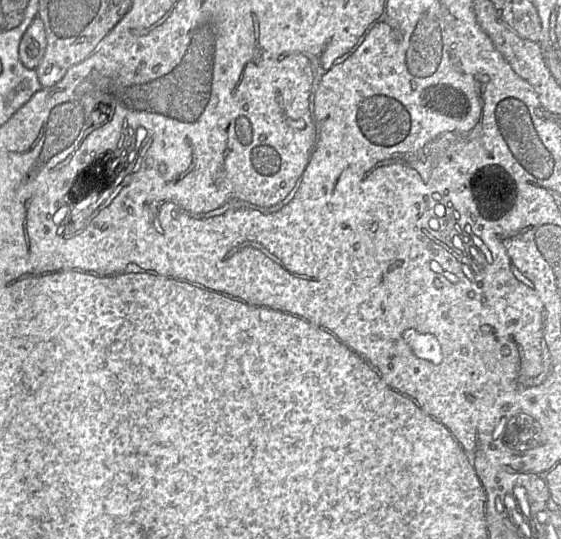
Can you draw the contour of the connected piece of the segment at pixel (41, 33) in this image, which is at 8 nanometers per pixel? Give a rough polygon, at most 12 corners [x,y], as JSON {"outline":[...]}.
{"outline":[[36,16],[19,44],[19,58],[36,69],[46,46],[44,23]]}

